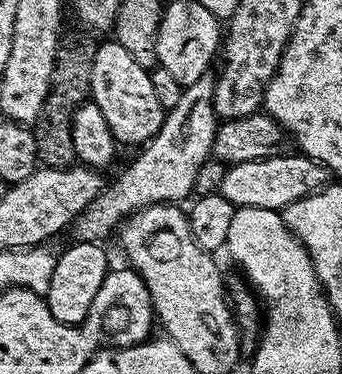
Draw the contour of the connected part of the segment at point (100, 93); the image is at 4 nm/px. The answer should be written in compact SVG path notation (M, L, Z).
M115 40L104 43L101 41L97 45L90 72L90 88L91 101L96 102L102 116L106 116L106 124L110 124L110 132L116 137L117 143L124 145L125 142L128 146L140 148L156 135L158 128L162 128L166 111L162 108L162 104L158 104L158 95L154 93L151 73L144 70L142 64L137 64L134 56L130 56L130 52L126 52L126 48L122 48L122 44L118 44Z

